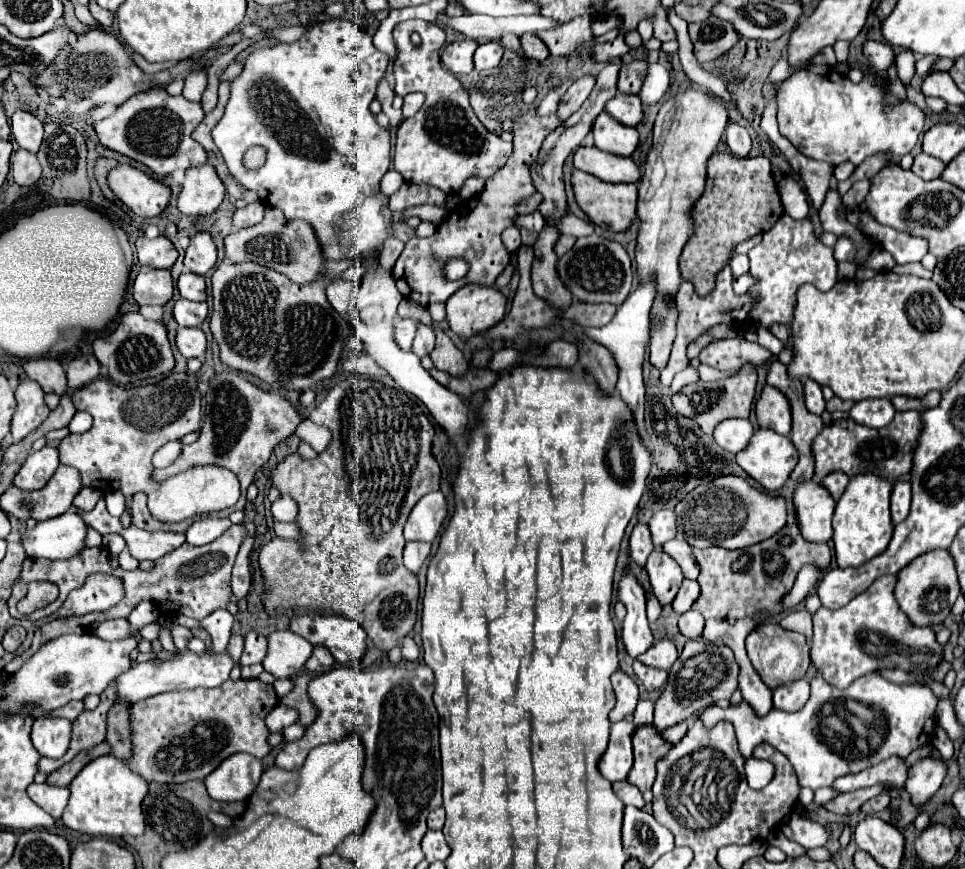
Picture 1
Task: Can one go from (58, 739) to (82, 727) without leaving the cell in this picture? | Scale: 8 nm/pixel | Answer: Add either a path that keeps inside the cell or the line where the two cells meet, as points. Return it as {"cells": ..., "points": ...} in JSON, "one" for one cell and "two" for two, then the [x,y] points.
{"cells":"two","points":[[42,757],[47,757],[50,759],[60,759],[65,755],[65,752],[67,752],[67,750],[69,749],[72,740],[72,721]]}

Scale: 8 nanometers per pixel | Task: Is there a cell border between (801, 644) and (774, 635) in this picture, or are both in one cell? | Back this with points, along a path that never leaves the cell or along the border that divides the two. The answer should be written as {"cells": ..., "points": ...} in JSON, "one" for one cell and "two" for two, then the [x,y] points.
{"cells":"one","points":[[789,635]]}

